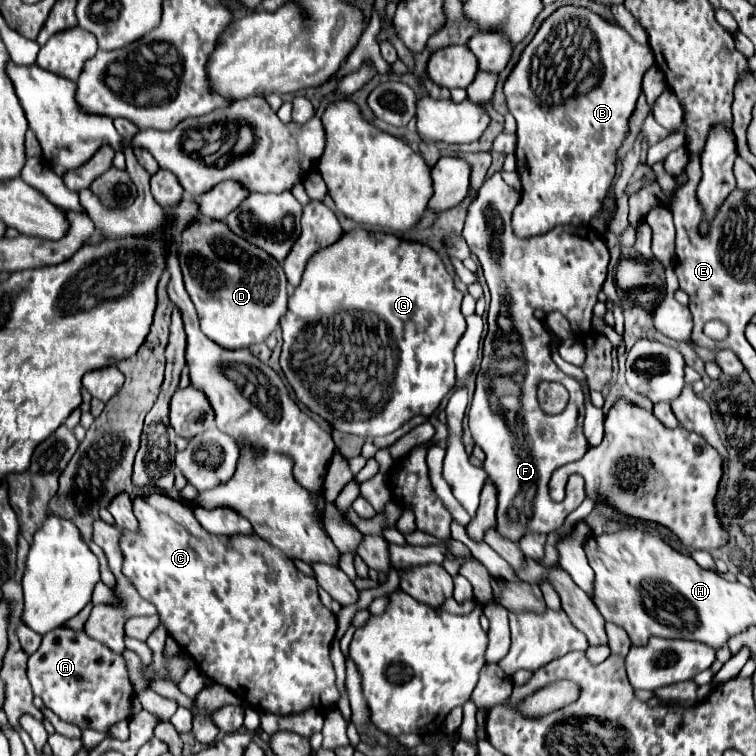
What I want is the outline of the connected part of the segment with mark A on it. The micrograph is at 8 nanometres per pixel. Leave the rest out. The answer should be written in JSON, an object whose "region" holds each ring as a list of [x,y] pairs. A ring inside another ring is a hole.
{"region":[[[69,628],[47,632],[39,650],[29,656],[27,676],[35,696],[41,696],[51,712],[83,730],[107,730],[111,724],[129,718],[133,688],[127,678],[123,656],[111,652],[85,632]]]}

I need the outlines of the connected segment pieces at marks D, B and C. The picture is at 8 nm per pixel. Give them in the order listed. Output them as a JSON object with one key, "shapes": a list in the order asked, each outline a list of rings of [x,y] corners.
{"shapes":[[[[193,222],[181,236],[179,264],[185,290],[199,314],[203,334],[221,348],[239,350],[265,342],[287,310],[287,278],[283,266],[261,248],[229,230],[225,222]]],[[[563,6],[557,12],[553,12],[539,28],[539,32],[535,34],[535,38],[531,40],[531,44],[523,50],[521,60],[517,62],[517,66],[513,68],[511,76],[505,82],[505,96],[507,96],[507,104],[509,104],[509,112],[515,116],[517,120],[517,172],[521,176],[521,202],[517,204],[517,208],[513,210],[513,232],[517,232],[519,238],[531,238],[537,236],[541,232],[549,232],[555,226],[563,226],[563,224],[573,224],[573,226],[581,226],[581,224],[589,224],[591,218],[601,212],[603,202],[607,198],[607,192],[615,180],[615,168],[617,168],[617,150],[621,148],[627,132],[629,132],[629,118],[635,110],[637,98],[641,94],[641,80],[643,74],[655,64],[653,52],[649,46],[641,46],[637,44],[621,26],[617,24],[609,24],[603,18],[599,18],[597,14],[585,10],[585,8],[575,8],[575,6]]],[[[151,494],[151,496],[143,496],[137,498],[133,502],[133,512],[139,520],[139,528],[141,532],[129,532],[129,530],[121,530],[121,550],[125,556],[125,564],[123,564],[123,572],[125,576],[135,584],[137,592],[149,600],[161,618],[161,624],[167,628],[169,636],[173,636],[177,640],[177,644],[189,652],[197,662],[197,668],[211,680],[217,682],[229,690],[233,690],[243,702],[249,702],[251,706],[259,708],[259,710],[269,710],[273,714],[293,714],[293,712],[301,712],[307,708],[333,708],[339,700],[339,690],[335,686],[335,670],[333,670],[333,662],[329,658],[329,644],[333,642],[335,630],[337,630],[337,618],[321,604],[319,594],[317,594],[317,580],[311,576],[305,576],[303,572],[299,572],[293,564],[291,558],[287,558],[279,548],[273,548],[269,542],[265,542],[263,538],[249,534],[249,536],[233,536],[233,538],[221,538],[221,536],[213,536],[209,534],[205,528],[201,528],[201,524],[195,520],[191,506],[187,506],[185,502],[173,500],[169,496],[163,494]]]]}

